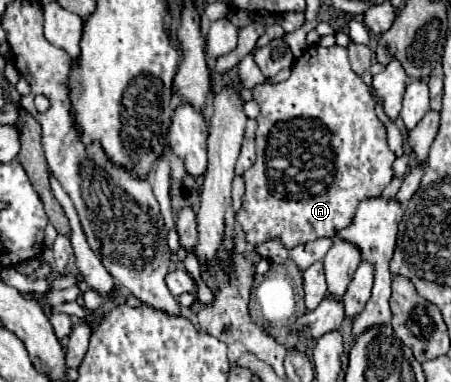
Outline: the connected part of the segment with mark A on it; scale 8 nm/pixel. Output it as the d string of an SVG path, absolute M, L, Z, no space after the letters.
M311 45L303 51L303 55L295 61L293 69L291 69L291 77L283 83L261 83L253 87L253 99L259 103L259 117L257 117L257 161L249 167L249 171L243 173L245 179L245 195L243 195L243 205L239 209L239 223L243 227L243 231L247 233L247 241L253 247L259 247L267 241L281 241L281 245L285 249L293 249L297 245L321 239L321 237L329 237L333 239L341 229L349 227L357 205L361 199L373 197L373 195L381 195L383 189L391 183L393 179L393 161L395 161L395 153L387 147L387 137L385 137L385 127L383 123L377 119L375 115L375 103L371 99L369 87L351 71L349 67L349 57L347 57L347 49L343 47L321 47L321 45Z

